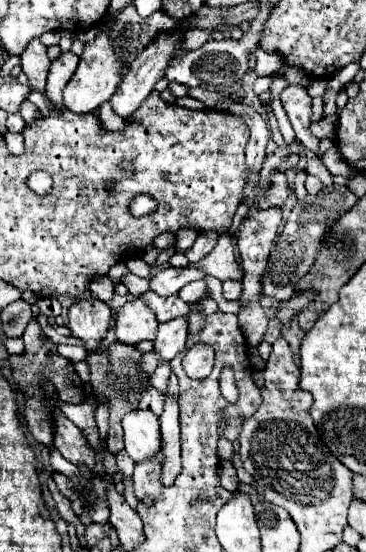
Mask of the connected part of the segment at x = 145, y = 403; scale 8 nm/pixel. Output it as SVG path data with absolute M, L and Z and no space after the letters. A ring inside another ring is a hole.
M148 384L148 388L140 394L138 408L142 408L142 410L152 410L156 416L160 416L162 410L164 410L164 398L166 398L164 394L160 394L154 386Z

